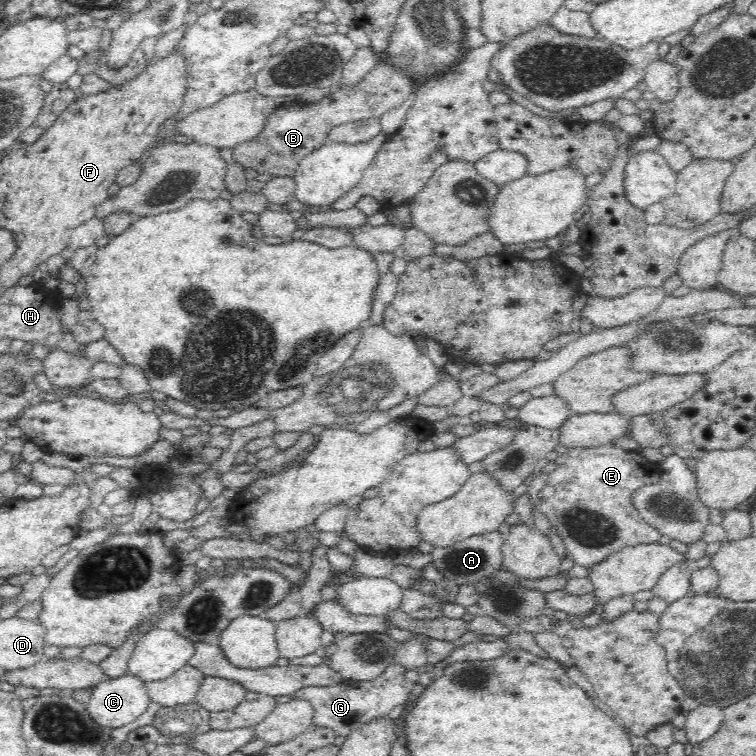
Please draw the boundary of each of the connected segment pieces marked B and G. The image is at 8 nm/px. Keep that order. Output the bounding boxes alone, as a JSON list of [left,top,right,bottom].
[[233,64,416,178],[293,662,413,737]]

